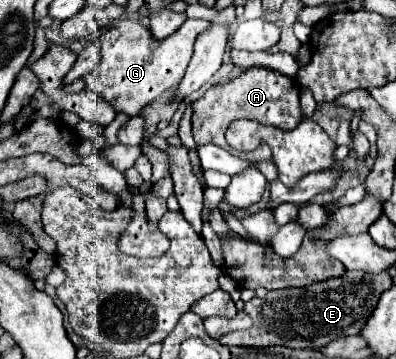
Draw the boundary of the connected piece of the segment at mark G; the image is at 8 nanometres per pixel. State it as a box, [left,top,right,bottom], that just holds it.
[84,20,210,116]

